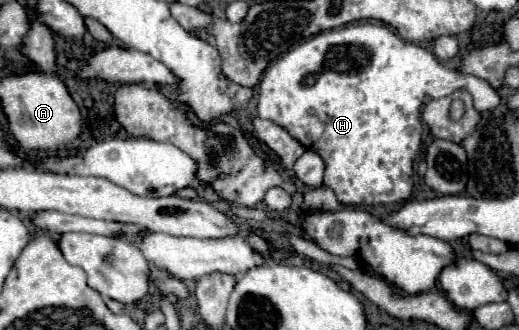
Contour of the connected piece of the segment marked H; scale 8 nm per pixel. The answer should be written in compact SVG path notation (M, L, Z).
M352 23L352 25L346 25L346 27L340 27L340 29L330 29L330 31L322 31L310 39L306 39L302 45L298 45L296 49L292 49L290 53L286 53L282 59L278 59L272 67L268 67L260 79L260 87L258 87L258 117L262 119L268 119L268 121L274 121L276 125L280 125L282 129L286 129L294 139L298 139L304 147L312 147L312 151L316 151L324 165L326 165L326 171L324 171L324 185L334 189L338 201L342 205L380 205L380 203L402 203L402 201L408 201L408 197L412 195L412 187L414 187L414 157L418 155L420 151L420 143L422 143L422 121L420 121L420 107L422 107L422 101L424 97L446 97L446 95L452 95L454 91L458 89L468 89L468 93L472 95L474 99L474 107L478 111L492 111L494 107L498 107L500 103L500 97L496 95L496 91L490 87L488 81L480 79L480 77L474 77L474 75L468 75L468 73L462 73L462 71L454 71L454 69L448 69L444 67L430 51L426 51L424 47L416 45L416 43L410 43L410 41L404 41L402 37L398 37L390 27L386 25L380 25L380 23Z

